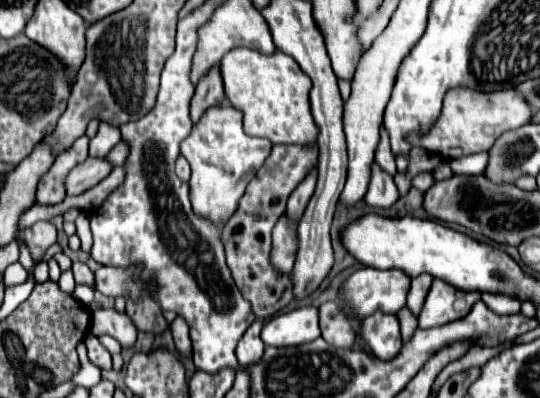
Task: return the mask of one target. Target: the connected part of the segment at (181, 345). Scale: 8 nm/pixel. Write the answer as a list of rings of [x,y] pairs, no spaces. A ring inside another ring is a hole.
[[[177,317],[171,323],[171,333],[173,333],[173,341],[177,347],[177,353],[181,357],[191,357],[191,339],[189,339],[189,327],[185,325],[185,321],[181,317]]]

